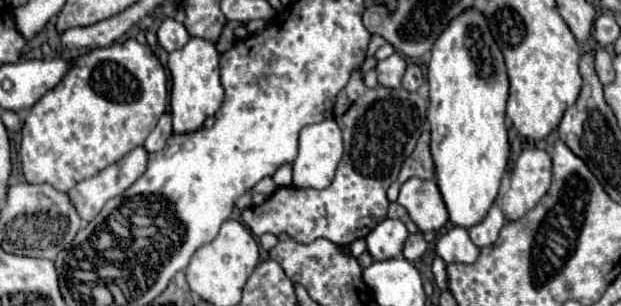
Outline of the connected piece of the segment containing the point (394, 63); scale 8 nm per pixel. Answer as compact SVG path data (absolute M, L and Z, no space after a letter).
M391 54L389 58L377 62L377 76L379 84L387 88L399 88L401 86L401 76L405 72L405 60L399 54Z

